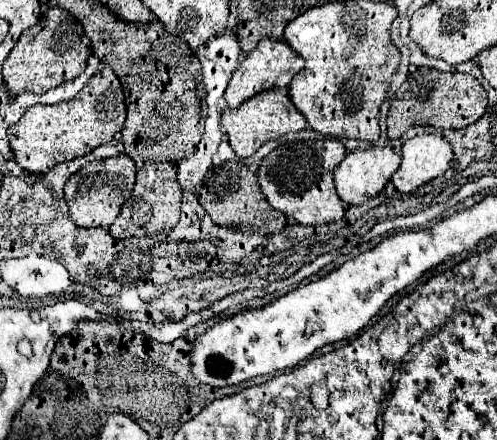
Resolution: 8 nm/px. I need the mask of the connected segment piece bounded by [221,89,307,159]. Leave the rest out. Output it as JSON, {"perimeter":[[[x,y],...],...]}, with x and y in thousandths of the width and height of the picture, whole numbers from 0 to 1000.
{"perimeter":[[[557,202],[557,207],[533,207],[533,216],[513,216],[509,225],[501,225],[501,234],[485,234],[477,252],[457,248],[445,261],[445,284],[457,298],[461,330],[473,343],[473,352],[481,361],[493,361],[505,357],[529,325],[561,316],[573,302],[614,293],[618,275],[606,257],[594,252],[590,234],[577,220],[577,202]]]}

